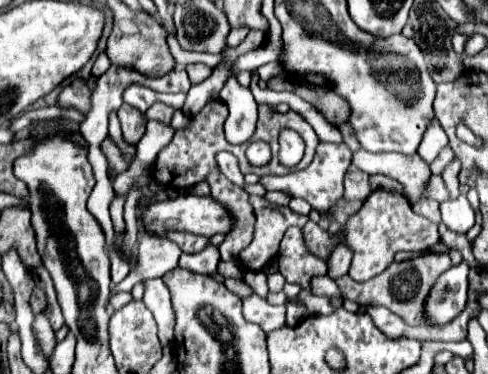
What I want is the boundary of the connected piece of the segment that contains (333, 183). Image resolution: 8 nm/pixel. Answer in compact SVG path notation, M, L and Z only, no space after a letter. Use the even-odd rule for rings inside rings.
M322 142L316 150L316 156L312 160L312 164L308 168L304 168L302 172L294 172L294 174L286 174L286 176L264 176L260 178L260 184L266 190L280 190L288 196L296 196L296 198L304 198L306 202L310 202L310 206L318 212L328 212L344 194L344 174L350 166L352 160L352 152L348 150L348 146L334 146L334 144L326 144Z

